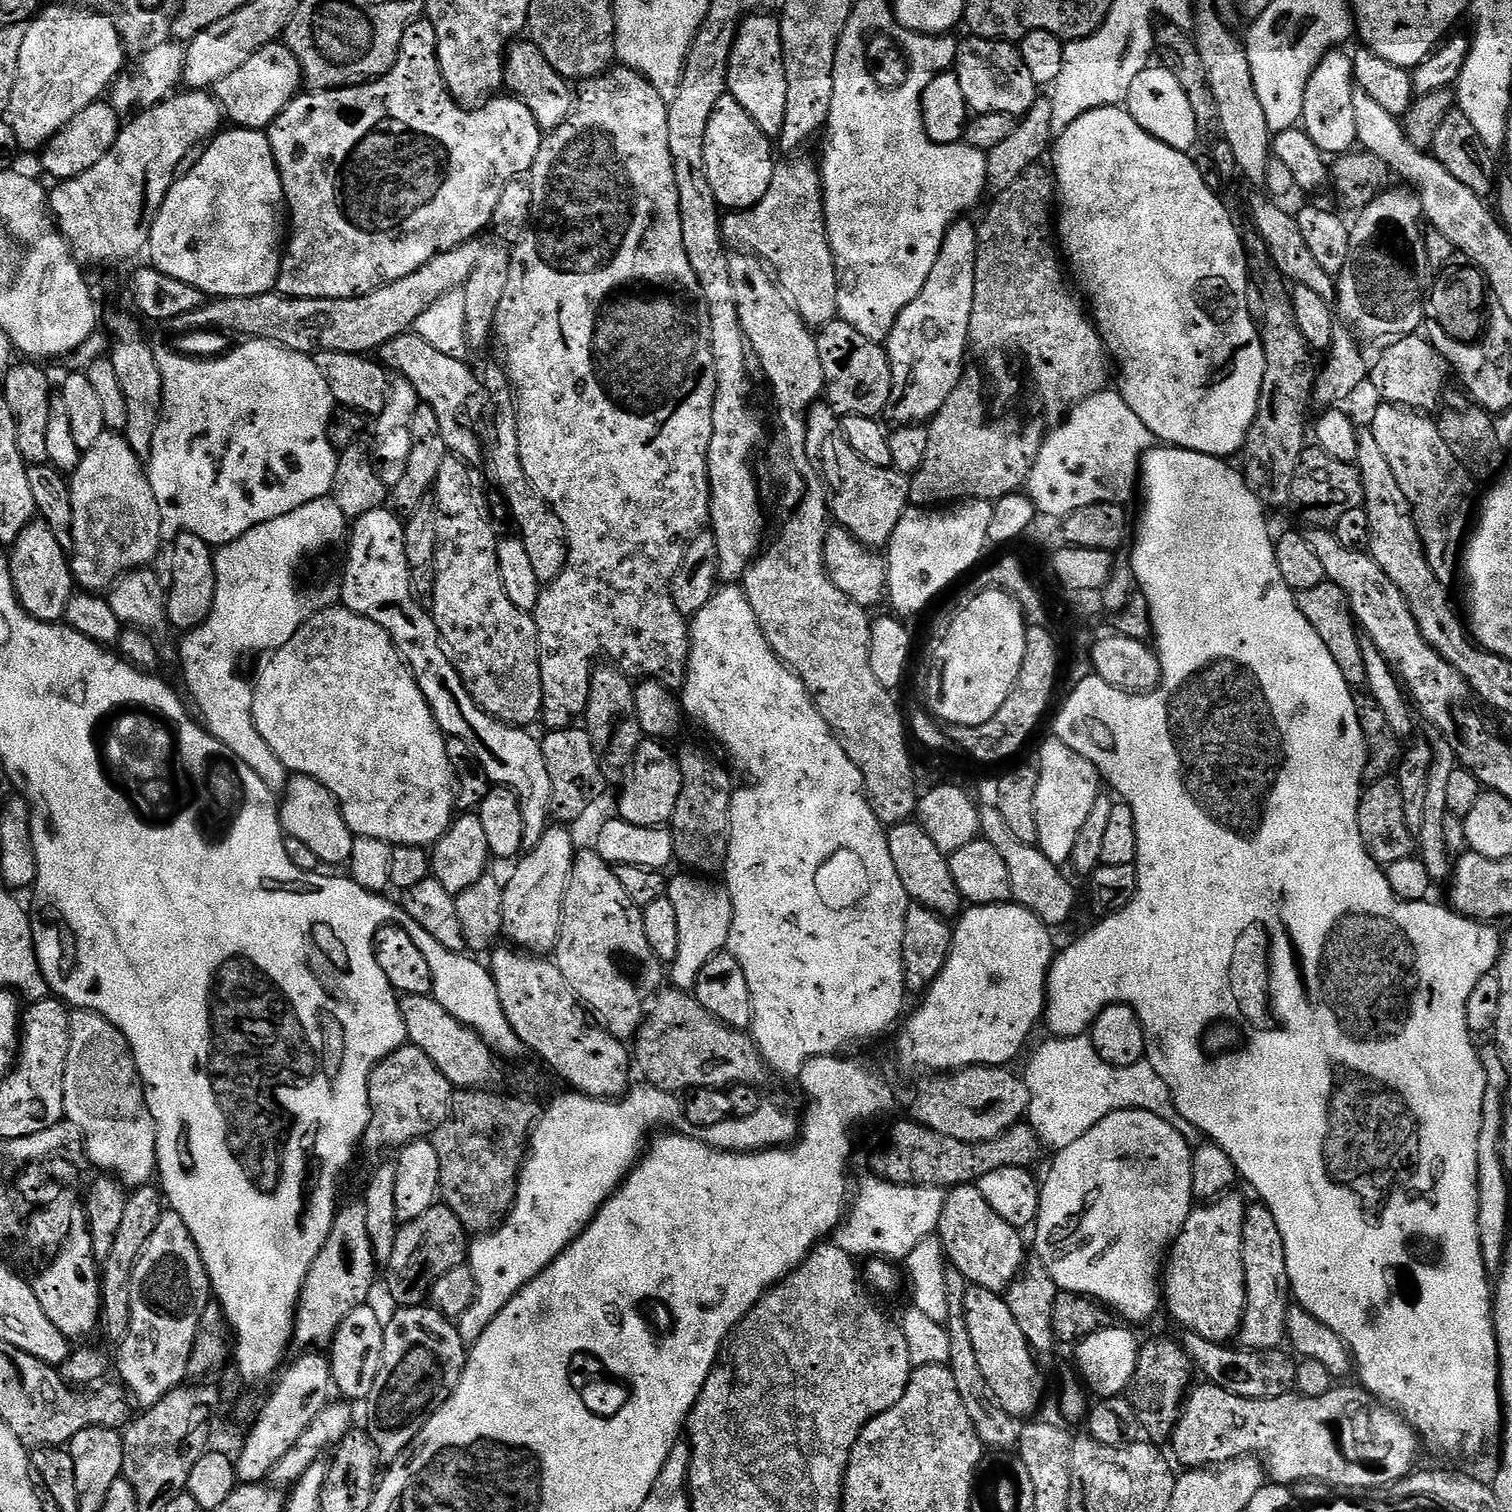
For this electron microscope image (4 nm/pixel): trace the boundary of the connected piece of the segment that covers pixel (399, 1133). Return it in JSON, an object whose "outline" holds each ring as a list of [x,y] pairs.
{"outline":[[[405,1043],[397,1052],[391,1052],[372,1069],[368,1089],[372,1117],[364,1131],[362,1144],[372,1152],[384,1152],[387,1148],[399,1150],[416,1140],[431,1137],[448,1116],[454,1095],[446,1074],[442,1074],[442,1070],[438,1070],[422,1050],[410,1043]]]}

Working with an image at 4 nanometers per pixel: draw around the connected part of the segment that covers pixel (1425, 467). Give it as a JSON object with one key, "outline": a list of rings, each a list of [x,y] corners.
{"outline":[[[1380,402],[1377,405],[1376,413],[1370,421],[1374,439],[1378,441],[1382,455],[1386,457],[1386,462],[1390,465],[1390,471],[1398,481],[1402,494],[1406,494],[1406,502],[1410,502],[1412,517],[1434,574],[1444,585],[1451,585],[1452,575],[1458,572],[1458,549],[1465,539],[1464,523],[1468,520],[1467,514],[1460,512],[1460,507],[1468,496],[1468,487],[1474,483],[1473,477],[1464,469],[1463,464],[1458,462],[1458,458],[1450,454],[1450,446],[1446,446],[1446,438],[1442,438],[1440,425],[1435,419],[1431,420],[1433,418],[1431,415],[1417,412],[1415,408],[1404,408],[1400,404]]]}

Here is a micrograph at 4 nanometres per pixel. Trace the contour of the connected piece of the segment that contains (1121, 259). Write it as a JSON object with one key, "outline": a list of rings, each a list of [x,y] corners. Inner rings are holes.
{"outline":[[[1120,106],[1095,108],[1082,114],[1082,118],[1070,122],[1070,126],[1066,126],[1055,137],[1050,160],[1051,156],[1053,164],[1051,167],[1054,169],[1054,196],[1058,201],[1058,244],[1067,267],[1070,272],[1072,267],[1081,290],[1088,295],[1090,316],[1104,342],[1107,355],[1114,364],[1116,359],[1116,364],[1120,367],[1120,385],[1118,385],[1120,395],[1128,403],[1130,410],[1134,410],[1134,414],[1138,414],[1138,418],[1146,422],[1153,437],[1165,445],[1221,458],[1231,457],[1231,452],[1239,453],[1244,436],[1250,430],[1258,410],[1262,374],[1266,374],[1266,358],[1262,350],[1257,321],[1248,308],[1250,273],[1248,259],[1244,257],[1242,232],[1241,229],[1236,229],[1227,206],[1208,189],[1199,166],[1191,160],[1188,152],[1180,152],[1177,148],[1166,146],[1149,132],[1144,132],[1142,126],[1134,122],[1132,115]],[[1216,432],[1232,432],[1232,436],[1216,436]]]}

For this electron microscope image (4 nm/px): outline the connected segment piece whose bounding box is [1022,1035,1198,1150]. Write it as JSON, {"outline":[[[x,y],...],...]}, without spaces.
{"outline":[[[1087,1035],[1048,1038],[1048,1041],[1029,1058],[1028,1069],[1022,1072],[1022,1079],[1030,1094],[1026,1120],[1038,1134],[1040,1143],[1045,1149],[1059,1150],[1071,1146],[1072,1143],[1078,1142],[1078,1138],[1082,1138],[1082,1134],[1086,1134],[1086,1130],[1094,1130],[1094,1126],[1098,1126],[1102,1118],[1106,1118],[1112,1112],[1121,1112],[1127,1108],[1137,1108],[1146,1110],[1150,1114],[1158,1114],[1158,1118],[1170,1122],[1170,1126],[1174,1126],[1174,1130],[1178,1130],[1182,1138],[1186,1138],[1189,1142],[1197,1139],[1196,1128],[1190,1126],[1190,1122],[1186,1122],[1182,1114],[1178,1114],[1172,1102],[1170,1090],[1166,1082],[1162,1082],[1154,1066],[1146,1062],[1121,1068],[1110,1066],[1102,1062],[1102,1058],[1098,1058],[1098,1050],[1094,1050],[1092,1041]]]}

